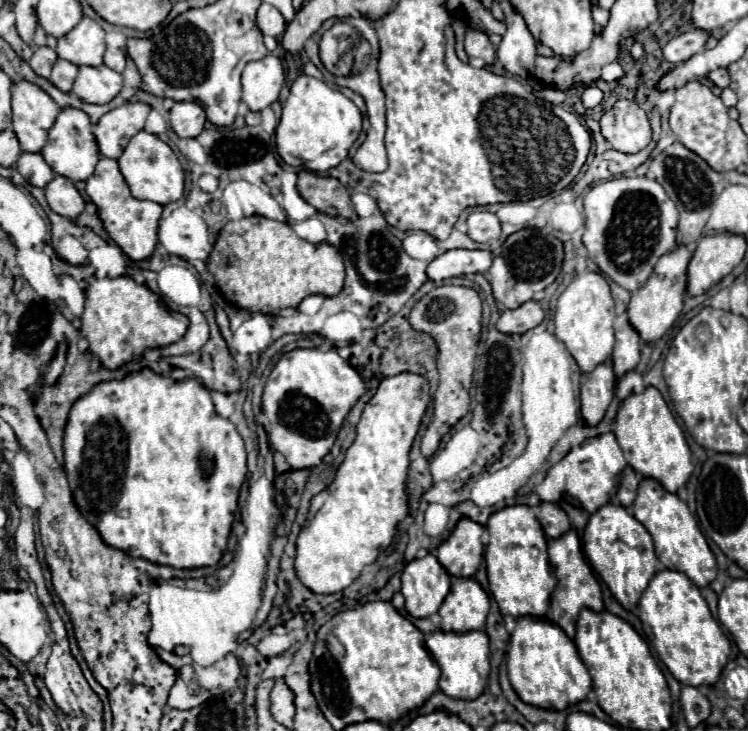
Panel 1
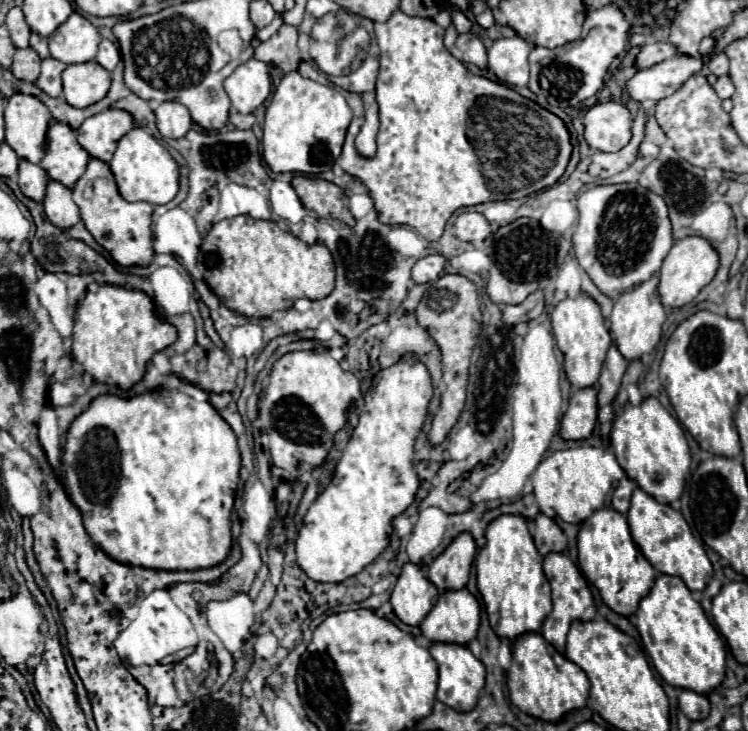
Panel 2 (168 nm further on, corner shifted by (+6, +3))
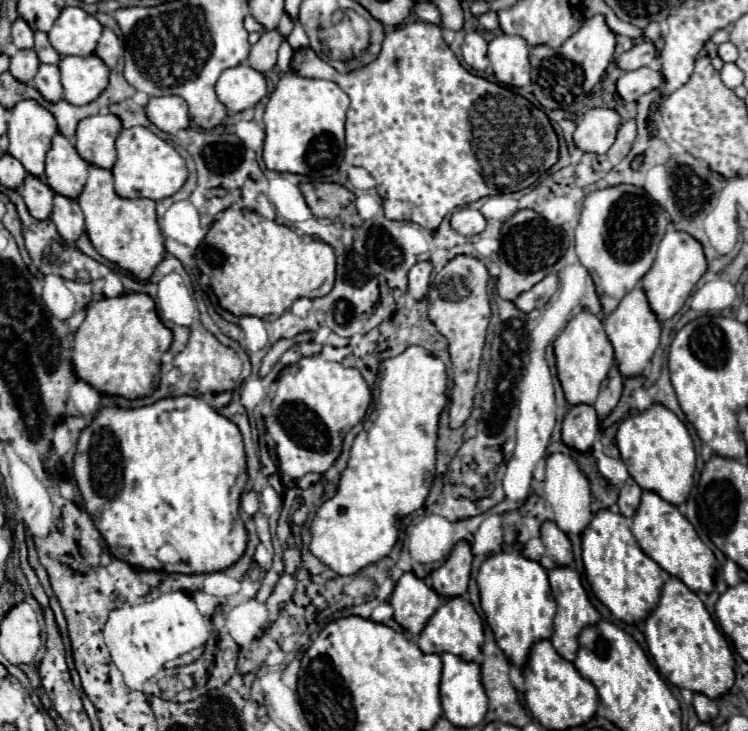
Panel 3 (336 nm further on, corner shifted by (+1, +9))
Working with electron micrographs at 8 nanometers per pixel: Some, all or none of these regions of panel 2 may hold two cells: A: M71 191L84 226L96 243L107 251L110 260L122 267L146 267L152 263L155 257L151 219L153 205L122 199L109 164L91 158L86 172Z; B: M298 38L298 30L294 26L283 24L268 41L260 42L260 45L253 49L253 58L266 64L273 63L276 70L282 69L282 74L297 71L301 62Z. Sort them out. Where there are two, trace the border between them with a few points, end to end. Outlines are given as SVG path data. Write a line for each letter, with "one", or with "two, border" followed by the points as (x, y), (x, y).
A: one
B: one

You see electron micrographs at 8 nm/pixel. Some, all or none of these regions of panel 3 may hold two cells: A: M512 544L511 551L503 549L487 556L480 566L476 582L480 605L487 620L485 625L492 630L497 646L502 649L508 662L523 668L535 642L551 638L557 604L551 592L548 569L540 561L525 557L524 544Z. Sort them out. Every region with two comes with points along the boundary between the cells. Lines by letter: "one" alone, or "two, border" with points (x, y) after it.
A: one

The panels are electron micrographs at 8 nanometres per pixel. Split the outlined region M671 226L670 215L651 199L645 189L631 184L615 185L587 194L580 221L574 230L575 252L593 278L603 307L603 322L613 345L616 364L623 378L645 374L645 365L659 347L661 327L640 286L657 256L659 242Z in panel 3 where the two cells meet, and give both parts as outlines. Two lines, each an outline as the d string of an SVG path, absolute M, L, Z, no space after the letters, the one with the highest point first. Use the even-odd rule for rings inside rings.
M631 184L615 185L587 194L580 221L574 230L575 252L593 278L603 315L616 309L623 296L640 284L657 256L659 242L671 226L670 215L651 199L645 189Z
M637 284L634 289L628 291L616 309L605 315L603 322L607 337L613 345L616 364L623 378L645 374L647 370L643 369L647 361L653 357L655 349L659 347L661 327L664 327L664 324L659 321L657 314L649 306L647 294L642 286Z

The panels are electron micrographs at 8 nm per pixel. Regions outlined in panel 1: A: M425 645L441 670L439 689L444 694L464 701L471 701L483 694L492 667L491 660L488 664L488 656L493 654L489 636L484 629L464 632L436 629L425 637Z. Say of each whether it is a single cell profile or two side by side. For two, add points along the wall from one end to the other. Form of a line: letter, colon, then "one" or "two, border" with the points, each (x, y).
A: one

